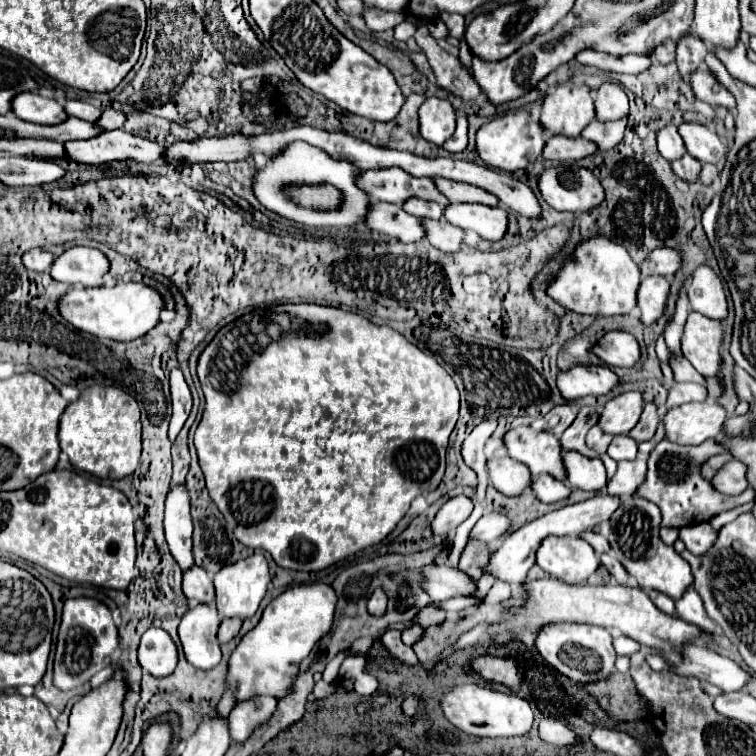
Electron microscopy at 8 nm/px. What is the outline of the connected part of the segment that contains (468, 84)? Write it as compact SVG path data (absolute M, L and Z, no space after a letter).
M419 26L415 32L415 40L419 44L419 48L427 54L431 68L435 72L437 84L445 90L449 90L451 94L463 98L463 100L475 100L481 94L479 84L475 82L473 74L469 72L467 66L461 64L459 56L453 56L449 52L445 52L437 40L433 40L429 36L427 26Z

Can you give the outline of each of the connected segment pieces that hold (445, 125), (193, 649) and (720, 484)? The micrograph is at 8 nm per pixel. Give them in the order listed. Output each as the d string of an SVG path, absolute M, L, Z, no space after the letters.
M431 96L419 108L421 136L441 146L455 132L455 108L449 100Z
M197 604L183 616L179 624L179 638L187 662L203 670L219 664L221 646L217 642L217 628L219 612L209 604Z
M737 460L727 462L715 472L715 476L711 478L711 486L721 494L741 494L747 488L743 464L739 464Z

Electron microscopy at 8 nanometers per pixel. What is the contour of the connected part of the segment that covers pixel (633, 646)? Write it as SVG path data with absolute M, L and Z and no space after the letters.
M619 636L613 640L613 648L617 652L617 656L631 656L633 652L637 652L641 646L637 642L633 642L631 638L627 636Z

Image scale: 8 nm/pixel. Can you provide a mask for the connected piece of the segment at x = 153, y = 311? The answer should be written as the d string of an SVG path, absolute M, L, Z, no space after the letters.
M127 282L113 288L85 288L73 286L59 300L61 316L75 328L89 332L97 338L109 338L119 342L131 342L145 336L151 328L159 324L161 310L165 310L165 298L151 286L143 282Z

